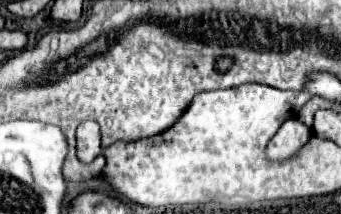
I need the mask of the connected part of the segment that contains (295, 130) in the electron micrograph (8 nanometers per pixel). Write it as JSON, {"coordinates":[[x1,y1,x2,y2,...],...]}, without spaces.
{"coordinates":[[297,118,287,120,279,132,271,138,269,146,267,146,267,156,271,160,285,160,289,156,293,156,311,136,311,130,301,124]]}

